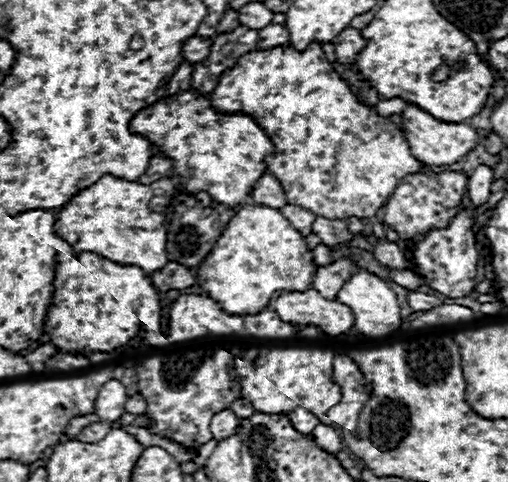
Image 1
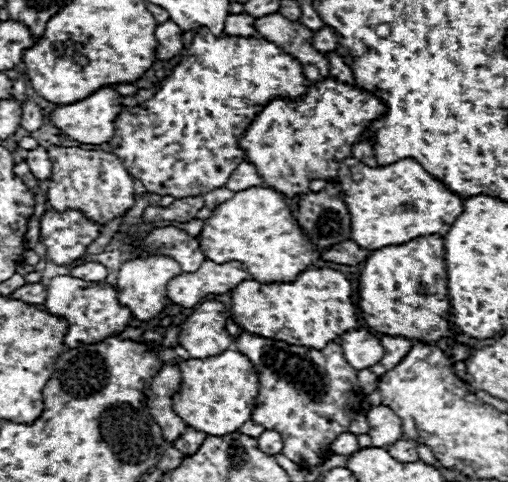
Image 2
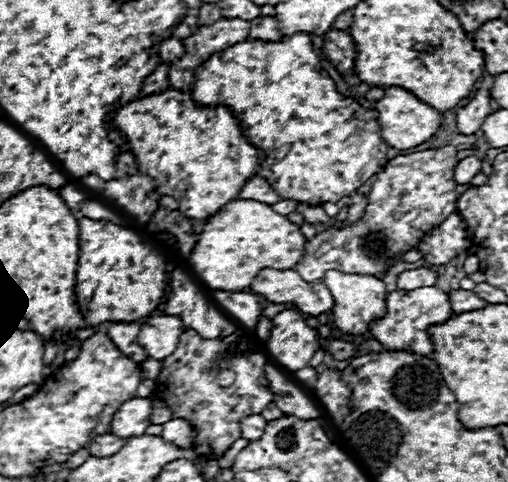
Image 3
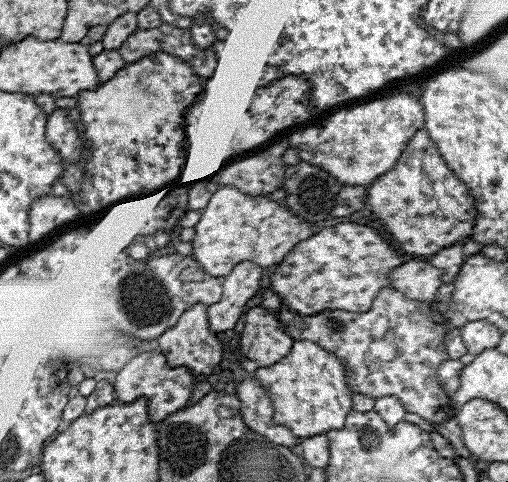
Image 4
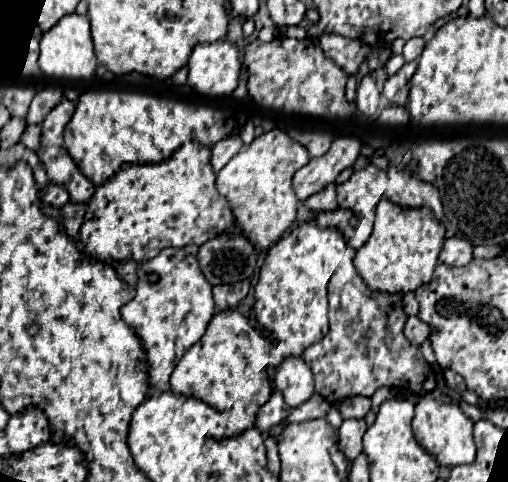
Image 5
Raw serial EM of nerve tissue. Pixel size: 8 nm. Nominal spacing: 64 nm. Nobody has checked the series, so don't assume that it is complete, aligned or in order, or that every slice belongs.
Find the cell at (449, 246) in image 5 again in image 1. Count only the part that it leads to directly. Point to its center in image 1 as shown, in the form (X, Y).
(303, 421)

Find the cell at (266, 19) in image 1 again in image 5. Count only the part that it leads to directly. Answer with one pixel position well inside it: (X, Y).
(42, 104)

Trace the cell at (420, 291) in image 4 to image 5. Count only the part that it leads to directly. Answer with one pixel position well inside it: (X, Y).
(294, 379)

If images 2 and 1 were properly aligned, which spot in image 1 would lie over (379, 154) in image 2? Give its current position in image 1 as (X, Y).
(140, 169)

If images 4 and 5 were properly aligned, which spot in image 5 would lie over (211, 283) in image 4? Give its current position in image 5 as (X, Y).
(309, 146)

